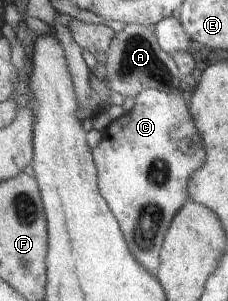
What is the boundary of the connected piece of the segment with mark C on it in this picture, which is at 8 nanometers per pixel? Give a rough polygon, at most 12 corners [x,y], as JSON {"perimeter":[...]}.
{"perimeter":[[182,88],[144,90],[93,149],[130,250],[161,269],[207,162]]}

